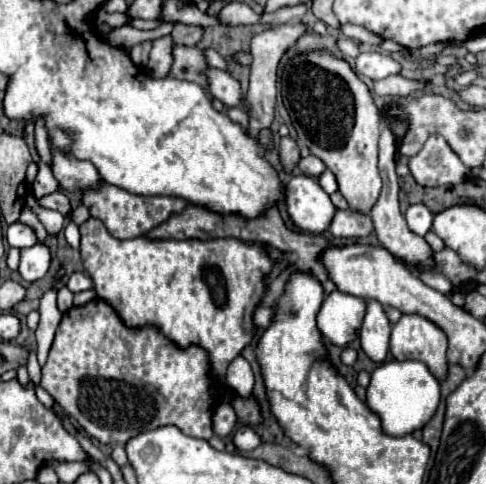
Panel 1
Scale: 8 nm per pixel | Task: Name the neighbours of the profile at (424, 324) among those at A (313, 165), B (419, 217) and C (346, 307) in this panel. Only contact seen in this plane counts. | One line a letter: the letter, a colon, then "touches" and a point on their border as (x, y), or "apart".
A: apart
B: apart
C: apart

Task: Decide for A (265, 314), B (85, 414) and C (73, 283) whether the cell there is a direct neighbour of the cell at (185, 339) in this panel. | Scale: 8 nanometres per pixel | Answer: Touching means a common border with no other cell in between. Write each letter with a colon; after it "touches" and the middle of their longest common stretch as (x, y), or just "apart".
A: touches (252, 316)
B: touches (166, 337)
C: touches (90, 277)

